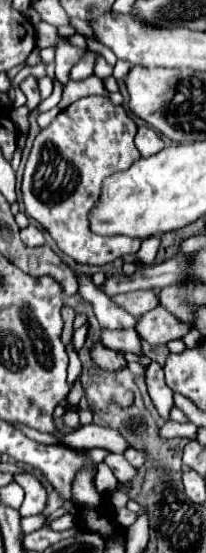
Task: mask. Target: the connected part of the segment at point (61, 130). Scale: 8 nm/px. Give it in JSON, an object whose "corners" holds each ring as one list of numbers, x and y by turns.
{"corners":[[87,96,61,110,33,142,23,174,25,212,79,264,103,266,123,254,139,252,139,240,129,240,129,236,97,236,97,232,89,230,91,208,95,208,101,198,103,180,141,160,141,154,133,144,135,132,137,124,127,116,123,106,115,106,103,96]]}

